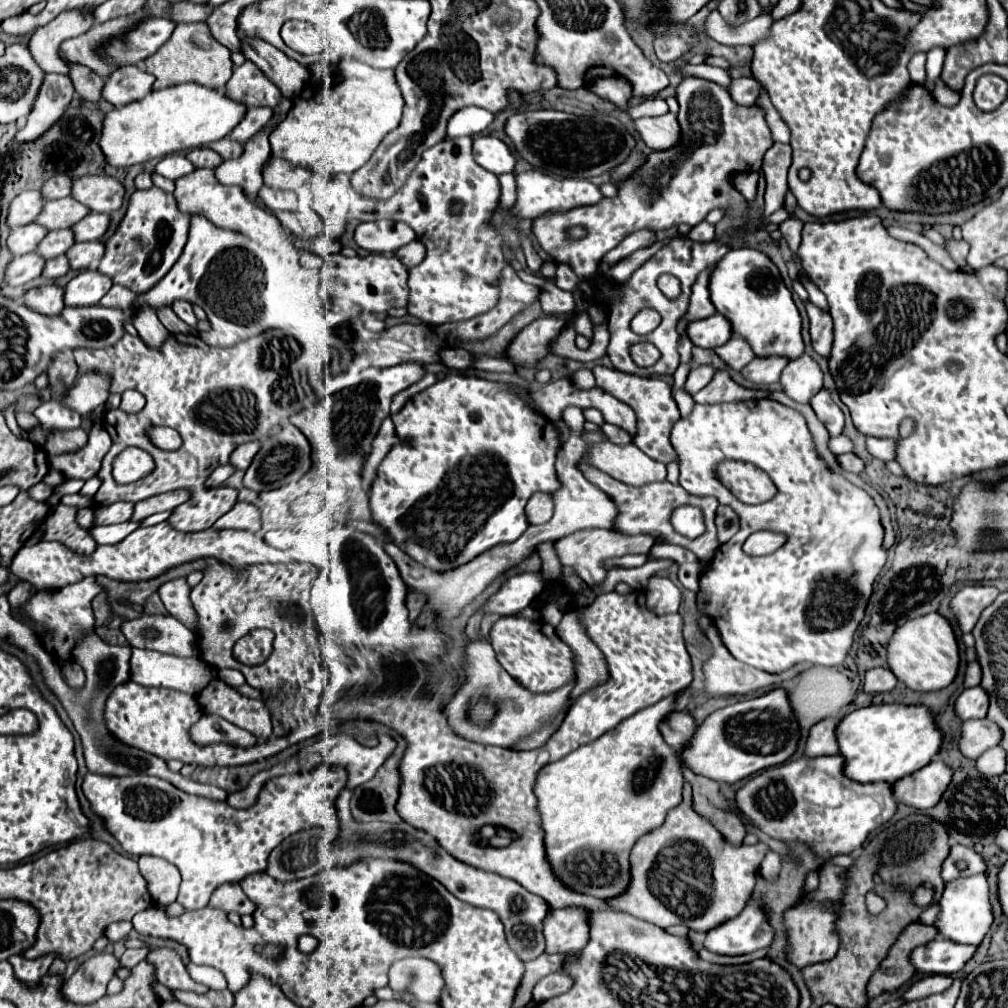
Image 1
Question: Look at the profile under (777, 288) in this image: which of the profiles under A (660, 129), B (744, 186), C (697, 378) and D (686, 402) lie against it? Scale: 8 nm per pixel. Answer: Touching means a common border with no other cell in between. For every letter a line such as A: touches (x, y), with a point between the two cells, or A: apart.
A: apart
B: apart
C: apart
D: apart

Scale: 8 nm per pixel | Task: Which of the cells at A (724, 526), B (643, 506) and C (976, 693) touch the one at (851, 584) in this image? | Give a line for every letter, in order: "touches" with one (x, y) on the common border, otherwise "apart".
A: touches (737, 520)
B: touches (697, 495)
C: apart

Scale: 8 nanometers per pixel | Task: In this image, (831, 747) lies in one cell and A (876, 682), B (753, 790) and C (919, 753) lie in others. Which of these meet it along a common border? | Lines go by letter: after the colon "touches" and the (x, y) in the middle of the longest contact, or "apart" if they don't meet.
A: apart
B: touches (822, 755)
C: touches (836, 736)

